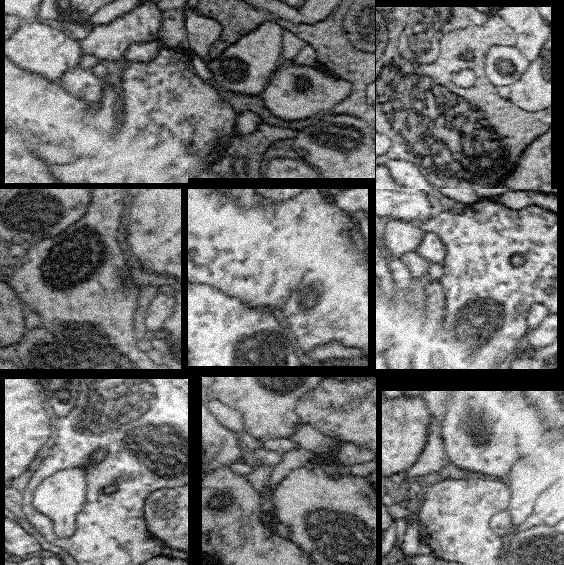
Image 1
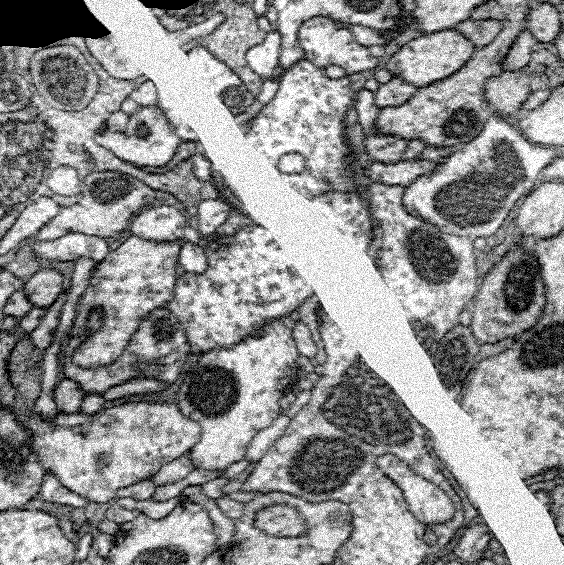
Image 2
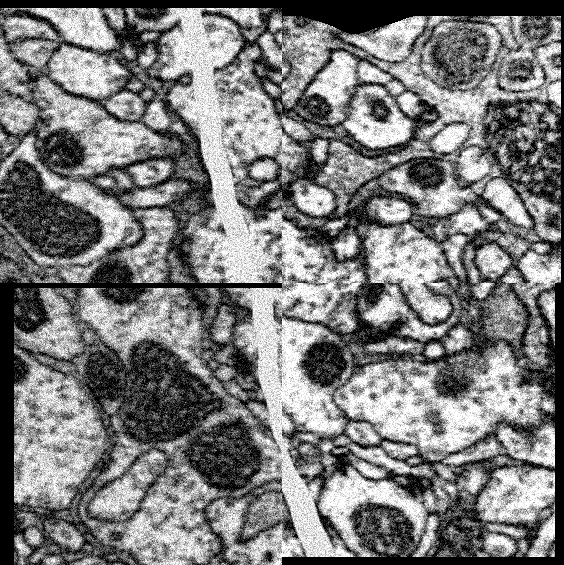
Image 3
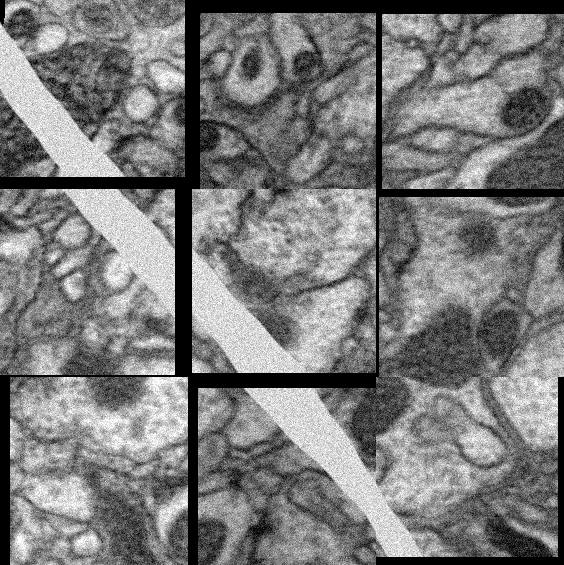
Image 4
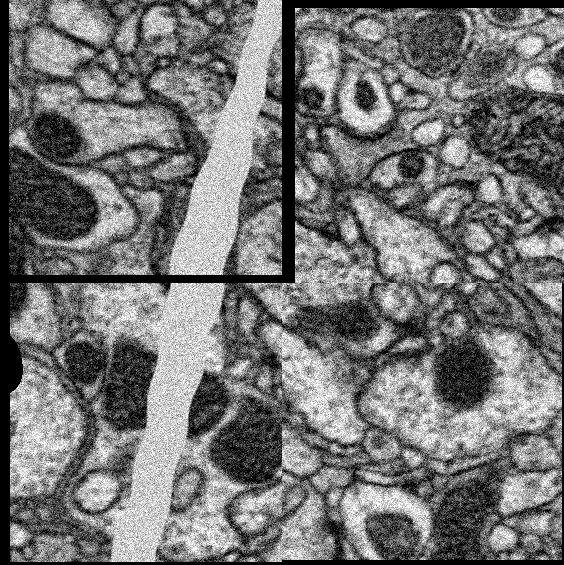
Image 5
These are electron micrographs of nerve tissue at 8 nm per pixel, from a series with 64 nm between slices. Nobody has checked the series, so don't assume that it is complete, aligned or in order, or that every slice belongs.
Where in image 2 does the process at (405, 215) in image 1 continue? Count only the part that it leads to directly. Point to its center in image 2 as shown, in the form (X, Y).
(72, 248)

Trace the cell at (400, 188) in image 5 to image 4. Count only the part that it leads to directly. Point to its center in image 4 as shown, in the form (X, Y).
(222, 174)

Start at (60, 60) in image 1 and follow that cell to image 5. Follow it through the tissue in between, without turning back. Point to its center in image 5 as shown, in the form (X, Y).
(48, 52)

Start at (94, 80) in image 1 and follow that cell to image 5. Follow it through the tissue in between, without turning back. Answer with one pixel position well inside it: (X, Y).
(96, 83)

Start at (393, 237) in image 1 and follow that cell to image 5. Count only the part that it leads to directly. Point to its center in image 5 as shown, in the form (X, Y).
(475, 237)

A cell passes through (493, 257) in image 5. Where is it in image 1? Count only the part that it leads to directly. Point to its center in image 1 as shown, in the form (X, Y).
(432, 249)

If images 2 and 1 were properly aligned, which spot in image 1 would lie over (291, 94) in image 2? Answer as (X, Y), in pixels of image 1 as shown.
(180, 72)

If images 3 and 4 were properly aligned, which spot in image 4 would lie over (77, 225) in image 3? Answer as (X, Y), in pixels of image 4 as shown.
(510, 180)

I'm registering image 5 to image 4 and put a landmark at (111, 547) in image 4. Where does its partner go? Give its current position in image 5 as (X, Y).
(479, 543)

